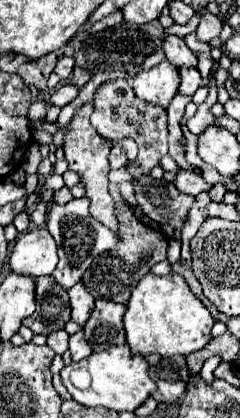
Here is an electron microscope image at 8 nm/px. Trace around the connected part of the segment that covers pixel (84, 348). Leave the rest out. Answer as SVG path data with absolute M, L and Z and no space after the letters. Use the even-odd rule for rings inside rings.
M78 330L76 334L70 336L70 352L72 352L72 360L76 360L76 362L82 358L88 358L92 354L92 348L86 344L82 330Z

